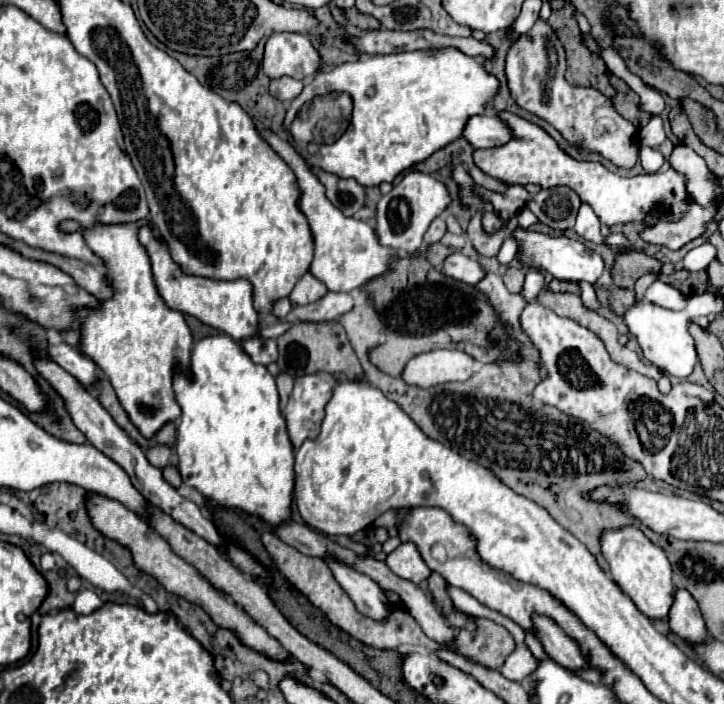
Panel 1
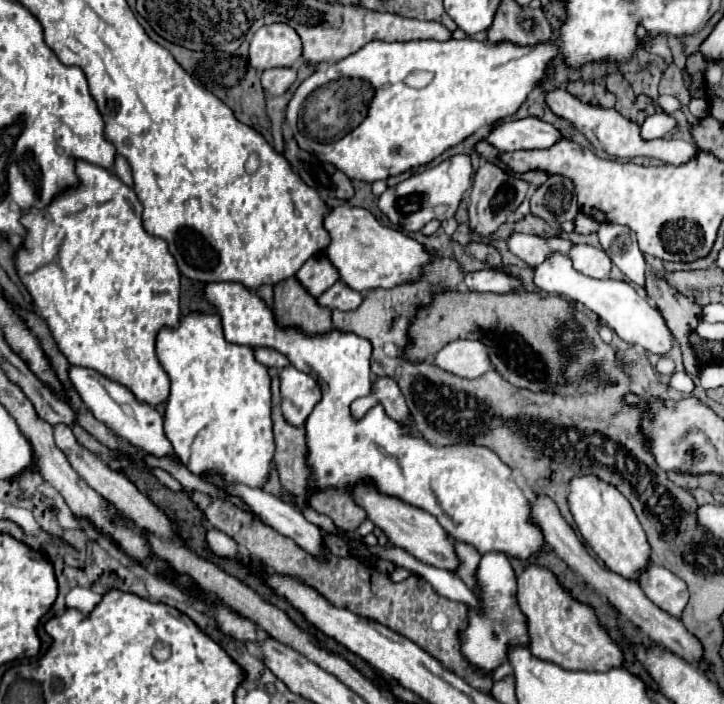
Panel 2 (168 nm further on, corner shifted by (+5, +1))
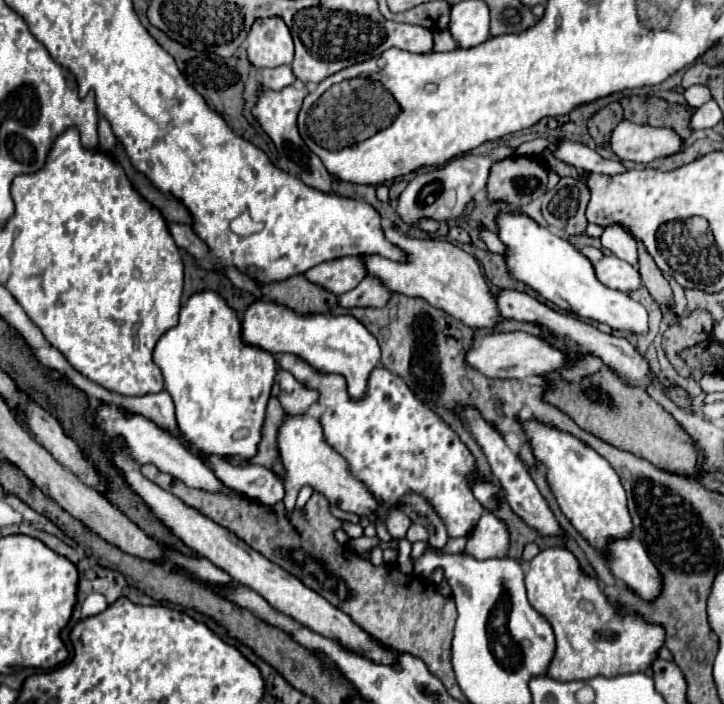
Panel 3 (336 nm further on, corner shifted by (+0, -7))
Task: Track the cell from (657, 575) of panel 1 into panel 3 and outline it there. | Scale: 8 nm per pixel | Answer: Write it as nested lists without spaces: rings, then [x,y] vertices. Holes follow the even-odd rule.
[[[532,418],[522,420],[522,426],[532,442],[536,460],[546,468],[546,476],[550,488],[556,494],[560,510],[588,540],[588,544],[602,558],[606,558],[606,542],[610,542],[610,538],[626,538],[626,534],[632,536],[634,532],[634,524],[626,506],[626,492],[620,484],[618,474],[598,452],[588,448],[572,434],[530,420]]]

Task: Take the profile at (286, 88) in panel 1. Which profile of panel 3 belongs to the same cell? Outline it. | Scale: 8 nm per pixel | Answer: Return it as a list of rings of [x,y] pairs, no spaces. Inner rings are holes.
[[[278,66],[278,68],[264,68],[262,70],[262,86],[268,90],[282,90],[290,84],[294,84],[294,72],[290,66]]]

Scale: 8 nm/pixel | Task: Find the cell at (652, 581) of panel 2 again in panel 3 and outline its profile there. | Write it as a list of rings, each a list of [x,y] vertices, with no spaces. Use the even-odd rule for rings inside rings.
[[[626,538],[612,542],[608,548],[608,566],[616,578],[624,580],[626,586],[646,602],[658,598],[662,578],[658,578],[658,568],[650,562],[650,556],[638,540]]]

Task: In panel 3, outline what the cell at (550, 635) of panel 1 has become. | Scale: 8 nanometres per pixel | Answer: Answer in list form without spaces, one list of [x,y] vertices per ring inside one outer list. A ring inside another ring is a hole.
[[[548,548],[542,550],[530,564],[526,572],[526,590],[532,608],[550,622],[556,636],[556,652],[548,666],[548,676],[554,680],[588,680],[594,676],[620,676],[632,672],[646,672],[656,658],[656,650],[664,644],[664,630],[660,626],[652,626],[642,622],[636,616],[618,616],[616,606],[606,600],[598,582],[594,578],[586,578],[580,572],[578,560],[572,552],[564,548]]]

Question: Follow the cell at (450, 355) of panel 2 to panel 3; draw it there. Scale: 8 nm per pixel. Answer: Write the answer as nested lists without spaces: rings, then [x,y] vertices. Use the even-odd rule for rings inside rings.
[[[528,332],[488,334],[480,344],[474,344],[466,352],[466,364],[476,368],[486,378],[526,378],[532,374],[546,374],[558,370],[566,362],[566,356],[556,350],[548,340],[536,338]]]

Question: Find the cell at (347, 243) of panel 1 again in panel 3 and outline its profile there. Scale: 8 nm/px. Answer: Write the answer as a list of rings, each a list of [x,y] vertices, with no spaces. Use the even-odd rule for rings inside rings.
[[[384,226],[384,236],[390,244],[398,246],[406,254],[406,258],[402,262],[394,262],[378,254],[364,254],[362,262],[366,262],[368,276],[378,278],[390,292],[424,298],[432,306],[458,318],[470,328],[494,328],[502,320],[496,310],[494,296],[490,294],[490,288],[474,256],[456,248],[448,240],[410,238],[390,226]]]

